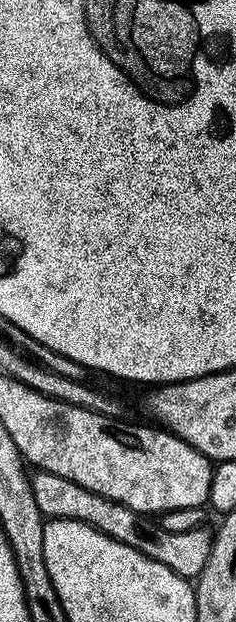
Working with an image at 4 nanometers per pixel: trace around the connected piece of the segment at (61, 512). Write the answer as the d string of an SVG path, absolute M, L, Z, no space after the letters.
M35 470L30 475L30 484L32 497L36 497L36 505L40 505L40 513L47 520L71 519L92 525L100 533L144 553L144 557L152 561L160 561L160 565L168 565L172 573L191 581L197 580L208 561L212 542L209 530L206 532L206 529L198 527L188 529L187 532L169 532L139 512L128 509L100 493L92 493L64 477L56 477L56 473Z

